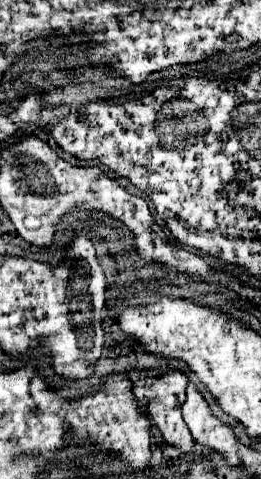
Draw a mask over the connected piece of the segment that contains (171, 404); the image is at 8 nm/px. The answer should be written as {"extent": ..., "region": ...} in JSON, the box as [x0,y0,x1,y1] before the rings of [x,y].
{"extent":[133,371,193,455],"region":[[[169,371],[163,377],[141,377],[139,383],[135,383],[133,393],[137,393],[139,405],[145,411],[145,415],[149,415],[149,419],[159,427],[163,439],[167,445],[181,449],[185,455],[193,453],[193,437],[189,433],[189,427],[185,425],[183,417],[181,417],[181,405],[185,403],[185,385],[187,385],[187,377],[181,371]]]}

